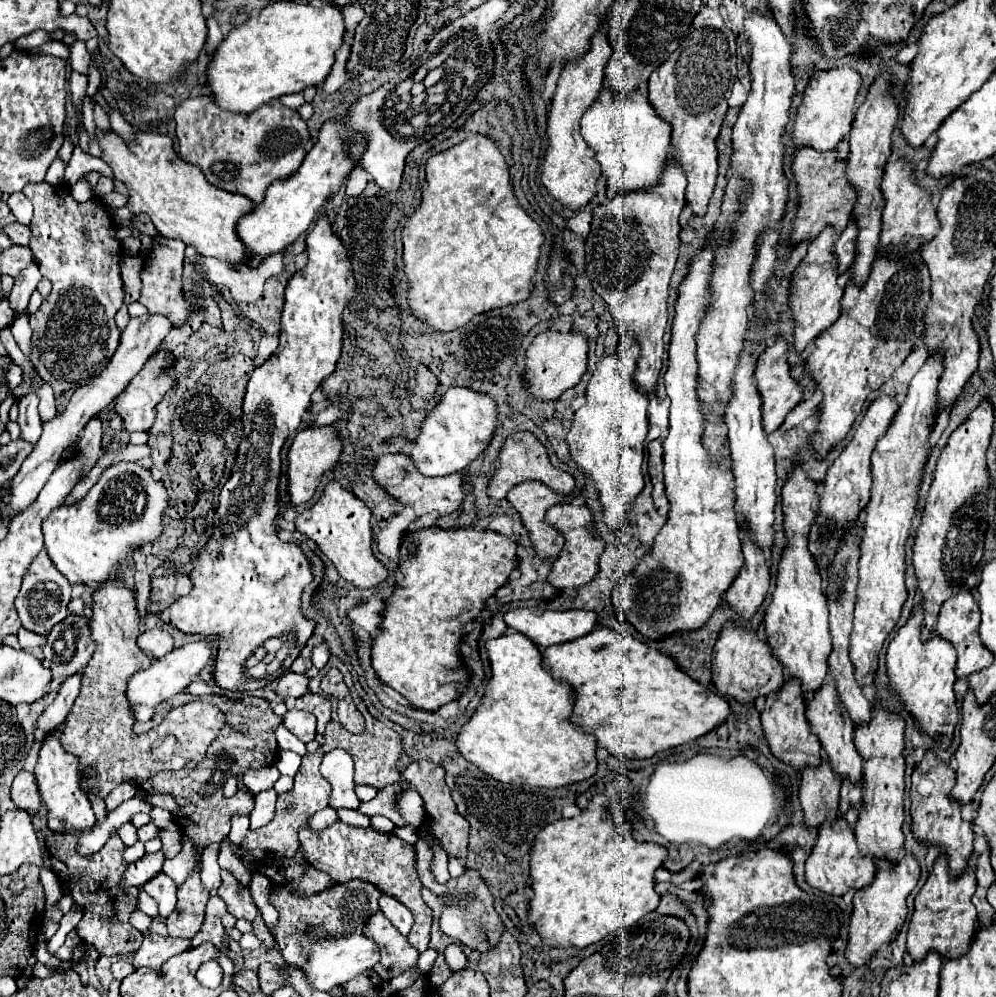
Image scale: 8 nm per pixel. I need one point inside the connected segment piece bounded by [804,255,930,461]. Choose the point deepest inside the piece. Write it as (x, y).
(879, 325)

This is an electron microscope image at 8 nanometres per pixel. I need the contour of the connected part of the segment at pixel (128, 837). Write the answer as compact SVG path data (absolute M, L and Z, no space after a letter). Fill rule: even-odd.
M124 823L116 833L118 833L118 837L122 839L122 843L124 843L126 847L132 847L132 845L138 841L138 837L136 837L136 827L134 827L132 823Z

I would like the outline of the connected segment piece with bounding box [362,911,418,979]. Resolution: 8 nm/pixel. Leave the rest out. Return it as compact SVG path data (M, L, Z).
M380 911L368 919L362 933L378 943L380 961L374 965L374 971L382 979L392 979L416 965L418 951L408 943L404 935L398 933L396 927L392 927L392 923Z

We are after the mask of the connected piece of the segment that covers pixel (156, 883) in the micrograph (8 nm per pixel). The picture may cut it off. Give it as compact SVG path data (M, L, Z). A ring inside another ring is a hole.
M158 873L142 889L152 899L156 899L156 903L158 903L158 915L160 917L166 919L174 911L174 907L176 907L176 883L170 877L166 877L164 873Z

